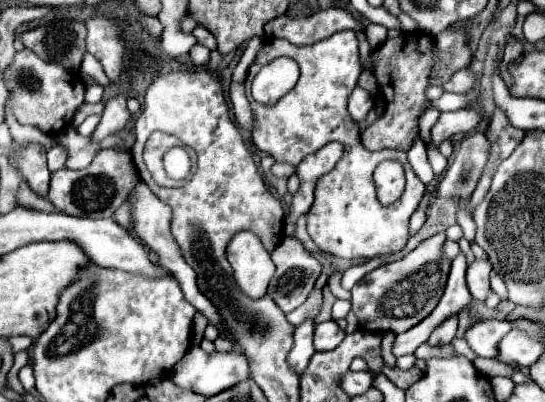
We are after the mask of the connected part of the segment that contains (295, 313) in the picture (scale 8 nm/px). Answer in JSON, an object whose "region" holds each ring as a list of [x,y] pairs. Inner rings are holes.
{"region":[[[312,290],[310,296],[306,298],[306,302],[302,306],[298,306],[296,310],[292,310],[286,318],[294,326],[302,324],[304,320],[316,320],[316,316],[320,314],[320,306],[322,306],[322,292],[320,290]]]}

